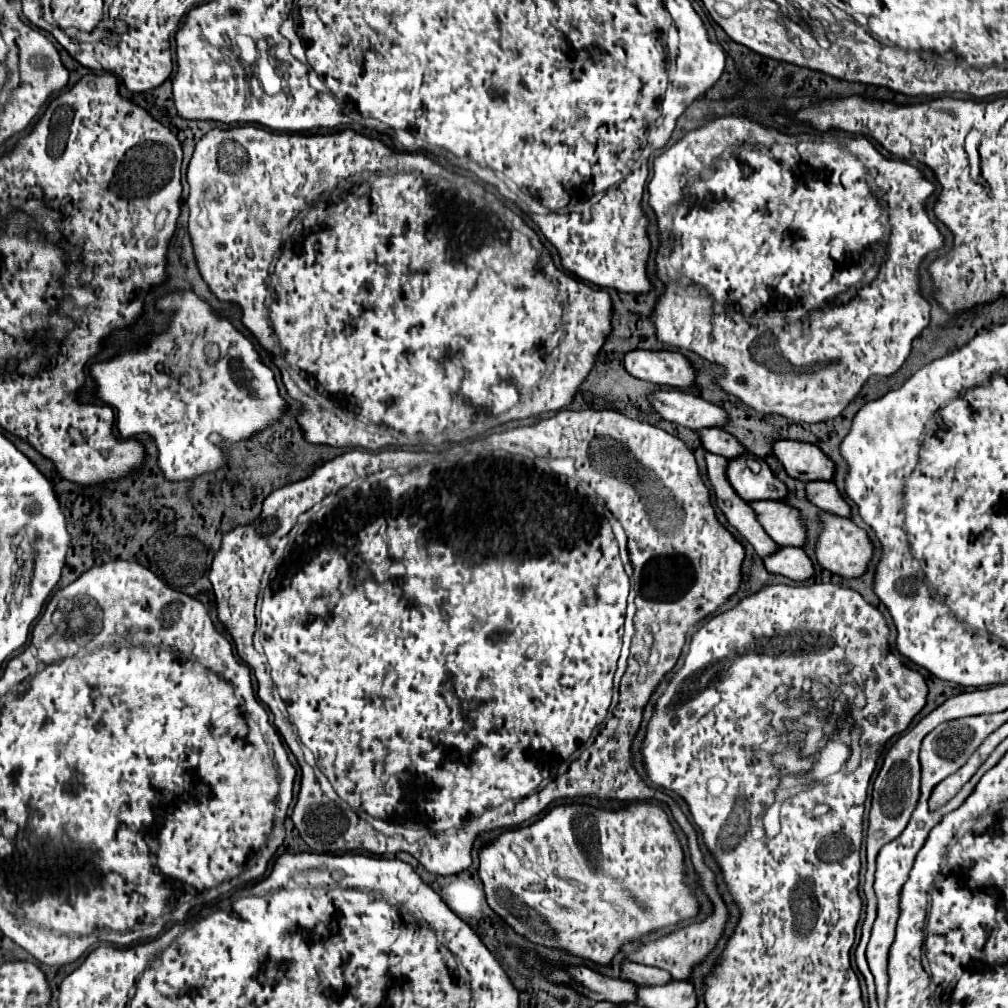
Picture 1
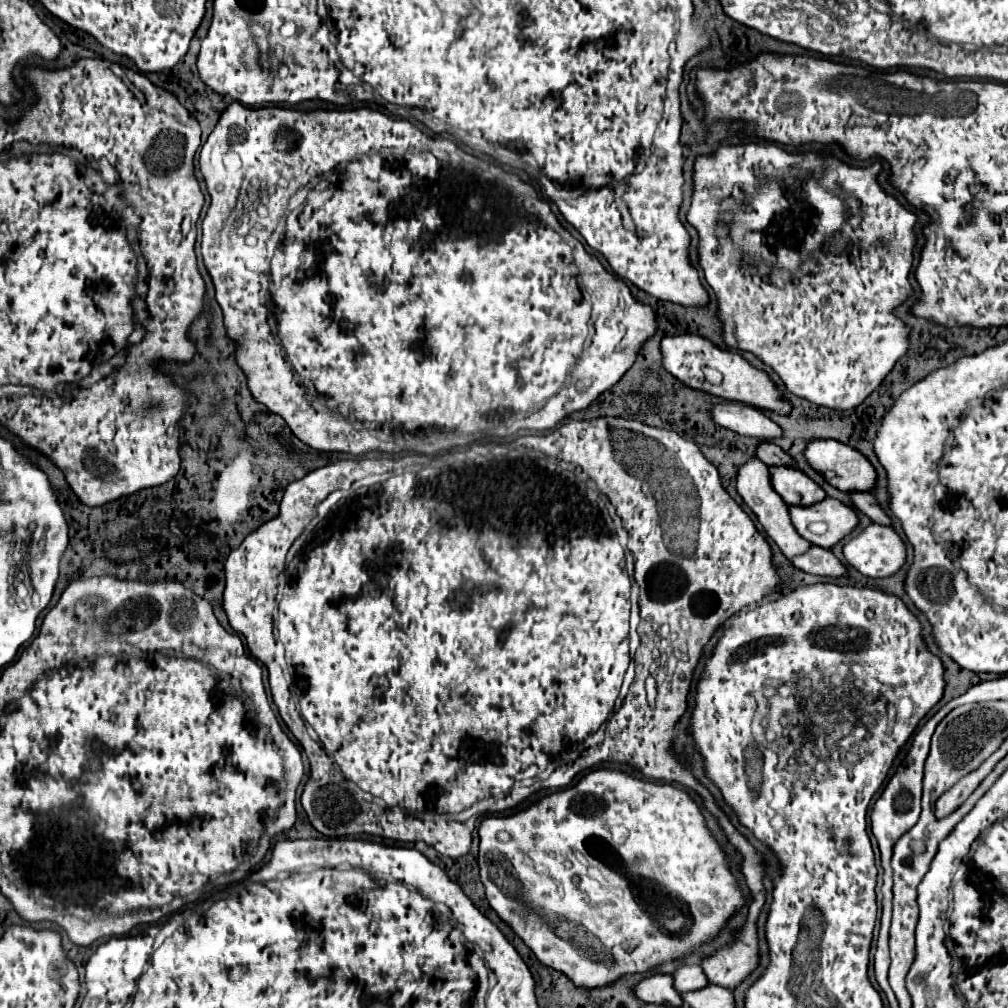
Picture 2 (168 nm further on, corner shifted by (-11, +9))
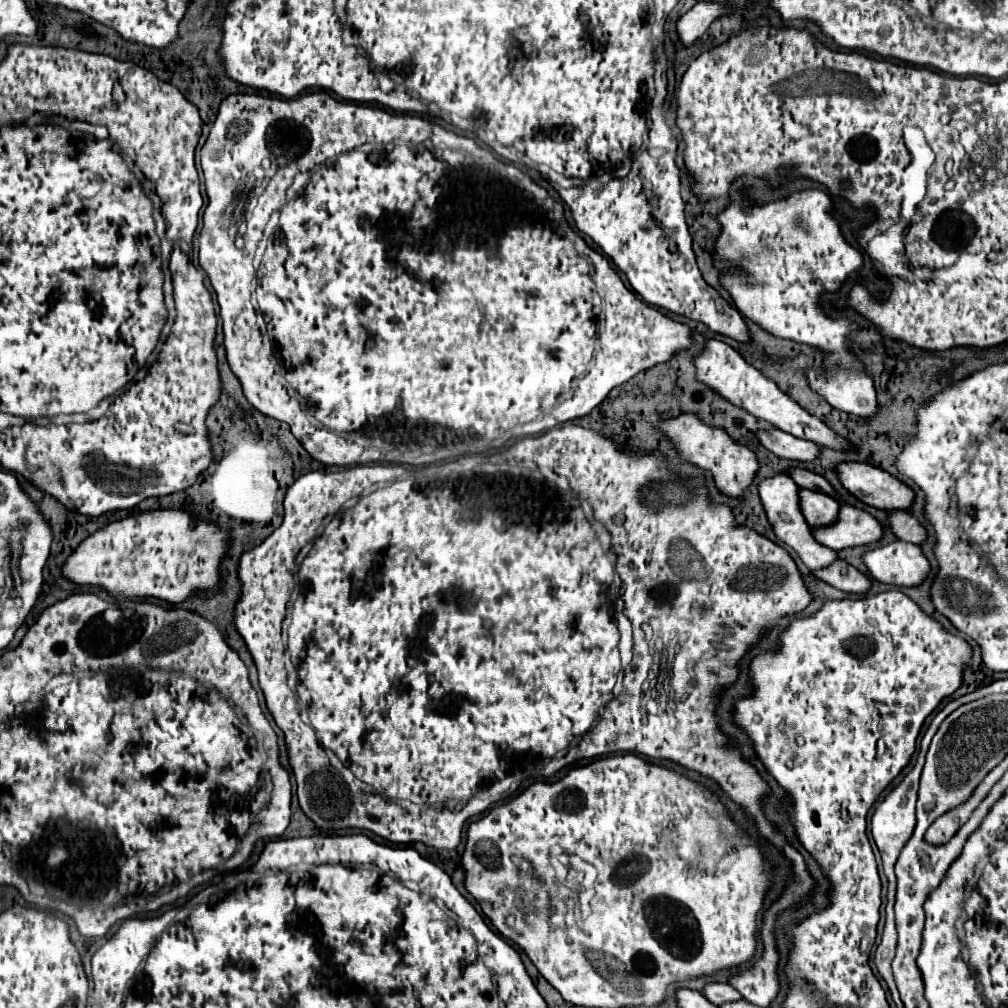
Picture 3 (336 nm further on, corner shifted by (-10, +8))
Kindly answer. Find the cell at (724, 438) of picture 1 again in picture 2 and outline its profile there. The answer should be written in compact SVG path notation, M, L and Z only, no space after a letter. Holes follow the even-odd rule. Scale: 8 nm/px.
M771 442L759 444L757 458L763 460L767 466L793 466L795 468L795 460L791 460L791 456L787 456L777 444L771 444Z

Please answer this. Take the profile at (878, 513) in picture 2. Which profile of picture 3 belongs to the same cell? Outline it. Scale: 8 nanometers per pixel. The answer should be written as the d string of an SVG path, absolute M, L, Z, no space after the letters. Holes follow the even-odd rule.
M888 511L888 525L892 529L892 533L908 543L922 543L926 539L926 531L924 527L920 527L920 523L908 515L906 511Z

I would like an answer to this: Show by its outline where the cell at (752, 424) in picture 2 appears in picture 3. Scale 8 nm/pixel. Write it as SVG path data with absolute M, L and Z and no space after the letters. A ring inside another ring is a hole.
M758 429L756 437L768 451L772 451L782 459L812 461L818 457L816 443L792 437L790 433L784 433L780 429Z

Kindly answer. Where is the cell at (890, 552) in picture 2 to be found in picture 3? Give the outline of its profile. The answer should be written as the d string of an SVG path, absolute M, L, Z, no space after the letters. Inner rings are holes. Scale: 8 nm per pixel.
M900 539L866 551L862 561L874 579L898 587L918 585L930 571L920 547Z

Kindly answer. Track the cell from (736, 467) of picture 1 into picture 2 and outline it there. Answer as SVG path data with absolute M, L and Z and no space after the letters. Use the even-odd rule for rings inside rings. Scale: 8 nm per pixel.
M785 466L771 468L771 482L773 488L779 492L779 496L789 506L791 504L811 506L827 498L825 490L819 484L815 484L809 476L805 476L801 470L795 468L785 468Z

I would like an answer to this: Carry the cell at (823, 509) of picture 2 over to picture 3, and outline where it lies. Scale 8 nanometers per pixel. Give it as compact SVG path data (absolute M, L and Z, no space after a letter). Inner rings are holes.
M842 505L834 523L812 527L812 537L818 543L838 551L878 541L882 537L882 525L866 511Z

